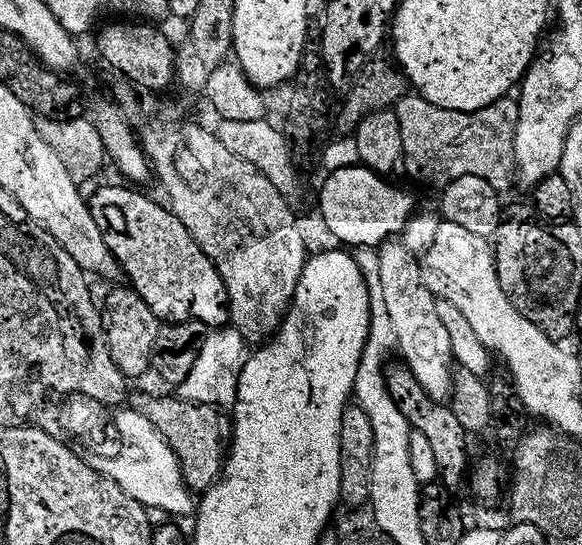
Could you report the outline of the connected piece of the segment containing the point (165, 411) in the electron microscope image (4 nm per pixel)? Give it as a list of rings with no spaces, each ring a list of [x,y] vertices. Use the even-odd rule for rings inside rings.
[[[137,394],[131,398],[131,408],[147,420],[165,437],[171,452],[181,465],[181,478],[193,492],[204,492],[221,477],[221,467],[227,457],[227,443],[231,438],[231,422],[220,409],[198,402],[188,402],[169,394]]]

